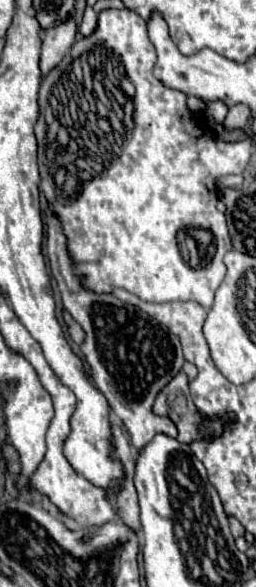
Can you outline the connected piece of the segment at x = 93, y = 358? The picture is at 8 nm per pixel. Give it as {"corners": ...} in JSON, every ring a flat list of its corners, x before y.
{"corners":[[46,209,46,235,48,259,52,275,58,281,64,307,86,333,80,351,90,367,90,377,98,391,106,397,112,413,122,421,132,445,136,449,144,447,156,433,176,437,178,431,170,417,154,415,150,407,158,391,182,369,184,357,180,341,142,309,116,299,112,293,94,293,82,285,80,275,74,273,74,261,68,253,68,239,62,233,62,223,50,209]]}

